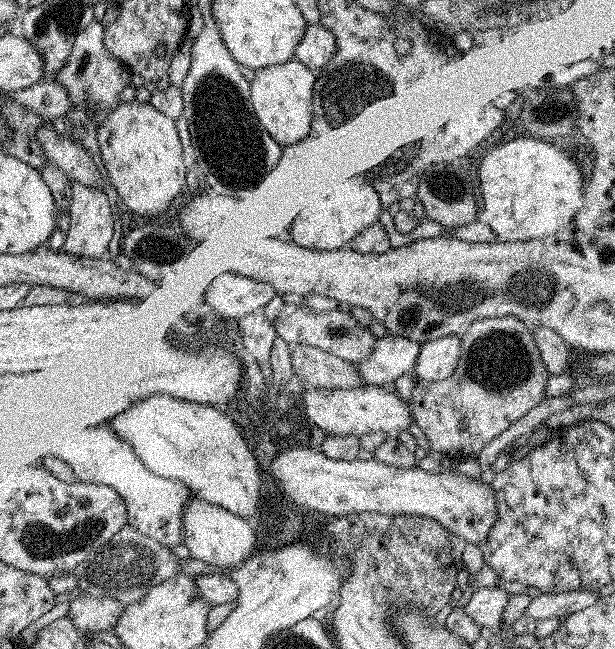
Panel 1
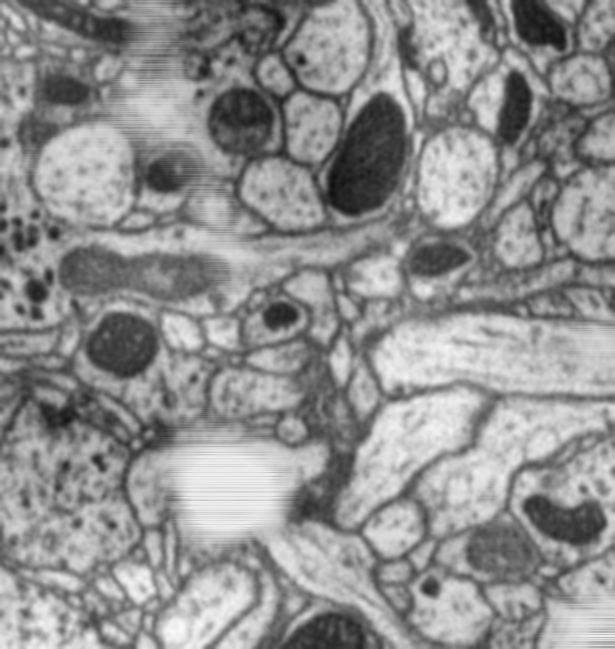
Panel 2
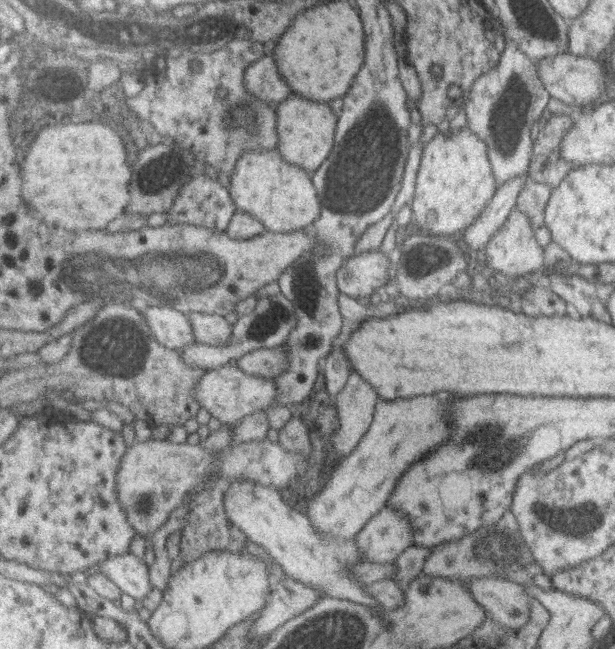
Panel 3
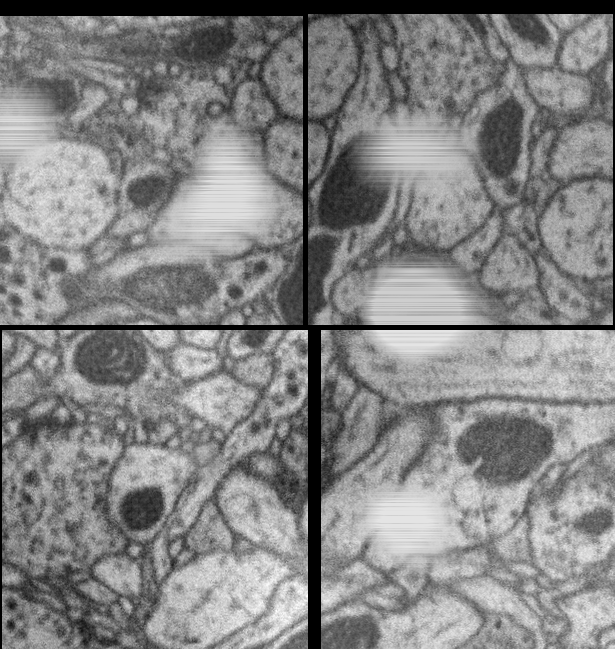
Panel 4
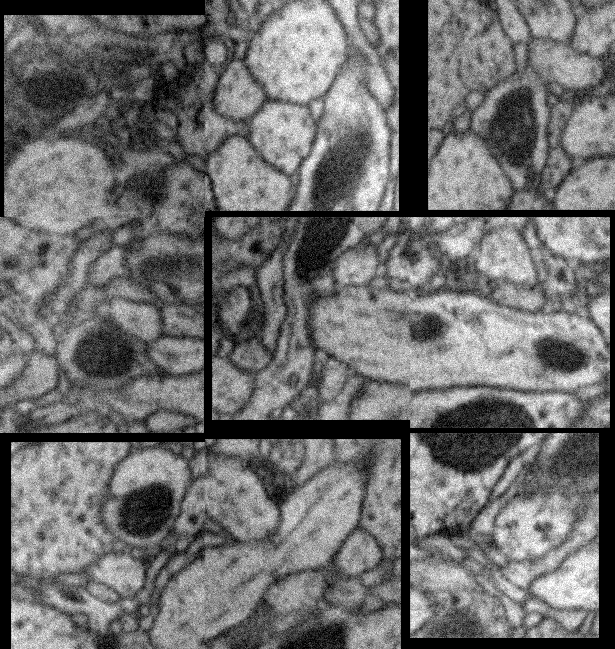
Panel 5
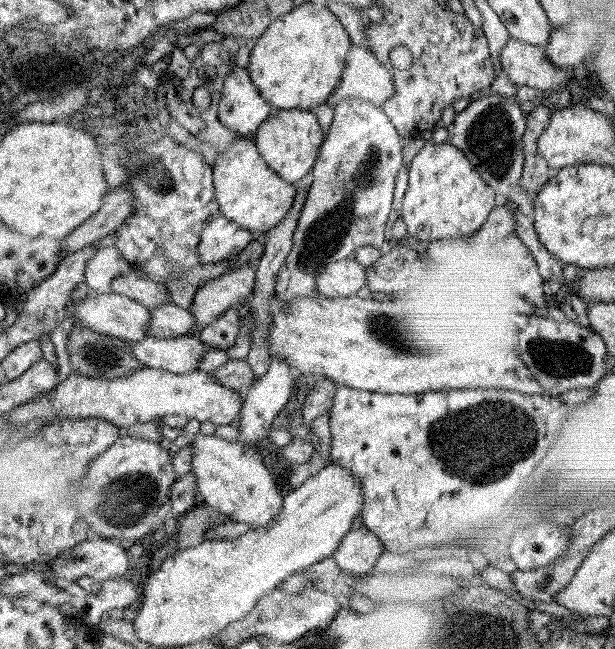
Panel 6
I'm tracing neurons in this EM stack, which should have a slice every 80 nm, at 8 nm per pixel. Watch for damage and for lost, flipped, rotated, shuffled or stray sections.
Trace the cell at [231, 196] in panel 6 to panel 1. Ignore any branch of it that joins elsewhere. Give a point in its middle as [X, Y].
[333, 211]

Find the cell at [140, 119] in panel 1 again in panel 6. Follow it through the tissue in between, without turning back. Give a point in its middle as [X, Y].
[446, 199]

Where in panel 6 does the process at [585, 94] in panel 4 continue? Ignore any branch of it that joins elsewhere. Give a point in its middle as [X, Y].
[525, 65]

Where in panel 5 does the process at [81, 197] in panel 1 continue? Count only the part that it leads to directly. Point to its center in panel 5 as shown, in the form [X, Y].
[504, 252]

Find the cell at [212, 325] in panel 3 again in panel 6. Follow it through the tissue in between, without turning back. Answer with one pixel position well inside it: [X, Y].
[167, 321]

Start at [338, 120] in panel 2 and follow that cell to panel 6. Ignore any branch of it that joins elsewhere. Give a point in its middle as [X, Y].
[291, 142]

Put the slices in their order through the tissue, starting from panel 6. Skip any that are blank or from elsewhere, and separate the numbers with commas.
6, 5, 4, 3, 2, 1

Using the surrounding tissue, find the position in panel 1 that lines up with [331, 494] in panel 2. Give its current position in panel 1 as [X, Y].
[294, 510]

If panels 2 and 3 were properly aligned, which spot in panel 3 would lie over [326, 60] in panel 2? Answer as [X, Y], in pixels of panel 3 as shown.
[326, 60]

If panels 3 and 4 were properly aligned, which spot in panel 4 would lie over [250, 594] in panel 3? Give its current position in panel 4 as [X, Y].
[251, 599]

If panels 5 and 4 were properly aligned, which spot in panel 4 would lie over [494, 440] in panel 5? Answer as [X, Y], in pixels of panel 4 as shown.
[524, 457]

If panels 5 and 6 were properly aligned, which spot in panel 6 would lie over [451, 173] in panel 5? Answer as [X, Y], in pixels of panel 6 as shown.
[433, 180]

